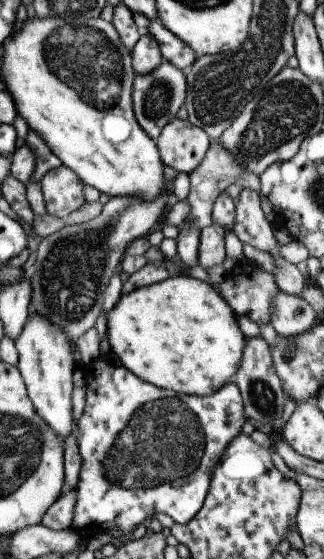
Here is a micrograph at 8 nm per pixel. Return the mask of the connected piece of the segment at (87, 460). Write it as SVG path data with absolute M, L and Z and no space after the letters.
M101 356L92 359L88 364L78 367L85 378L84 408L81 417L77 423L76 440L81 458L80 470L78 471L78 480L76 483L76 500L72 511L71 530L77 531L79 528L88 530L88 537L100 532L107 532L111 527L118 527L121 535L129 535L135 525L141 523L147 517L154 517L155 514L162 513L171 517L175 524L184 524L191 521L191 518L199 511L202 506L207 488L209 487L209 478L211 477L214 465L222 456L223 450L227 444L238 435L246 420L243 411L242 397L233 381L227 381L219 389L207 395L196 396L180 394L164 389L159 389L146 381L141 381L123 366L111 364L107 358Z

